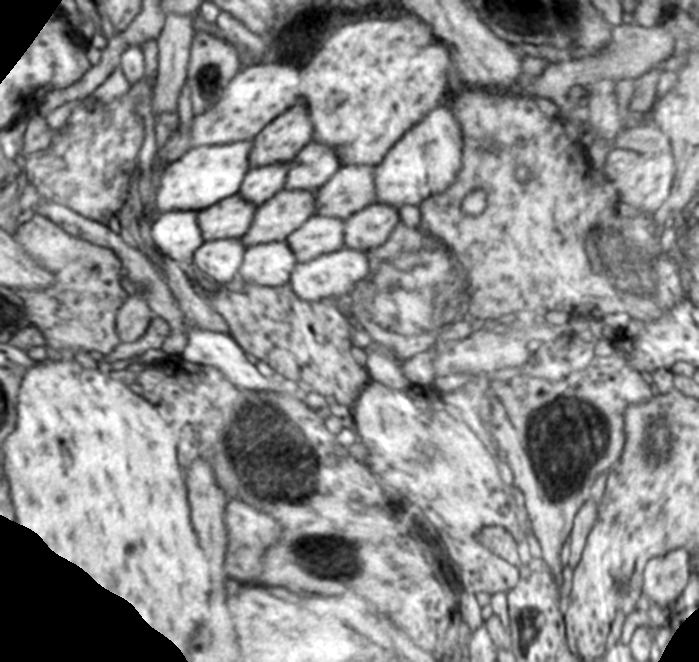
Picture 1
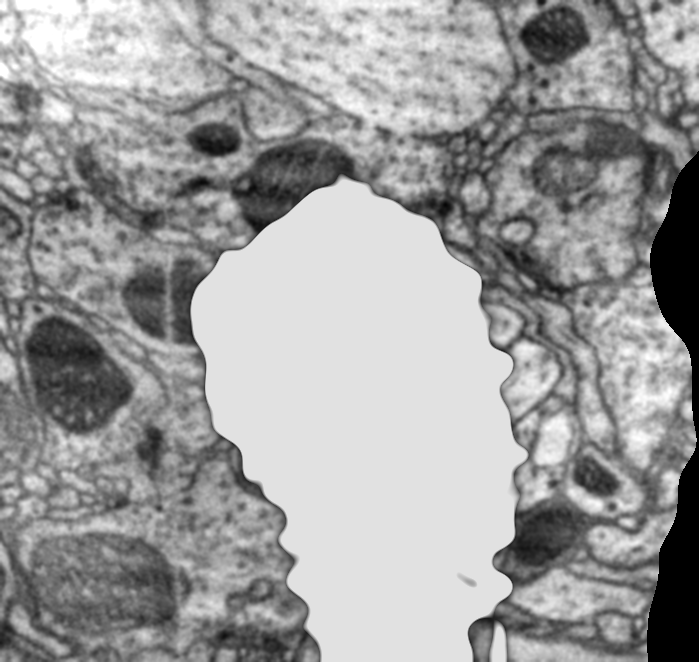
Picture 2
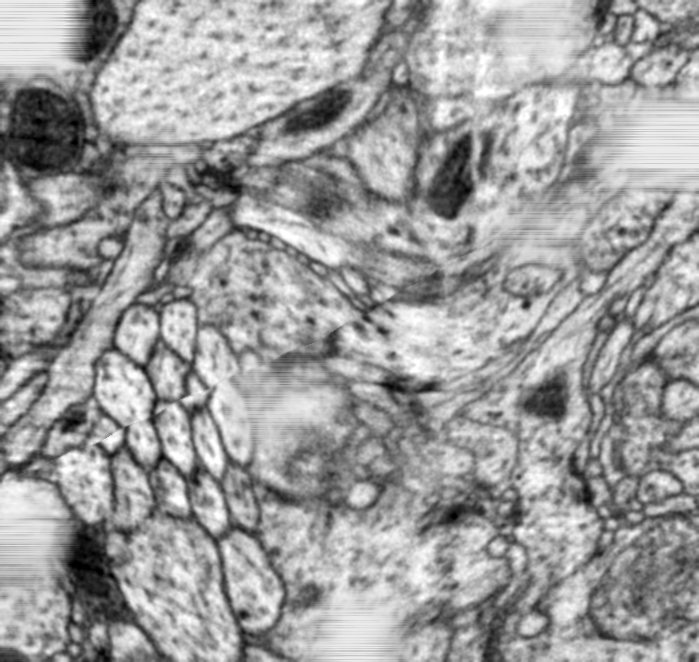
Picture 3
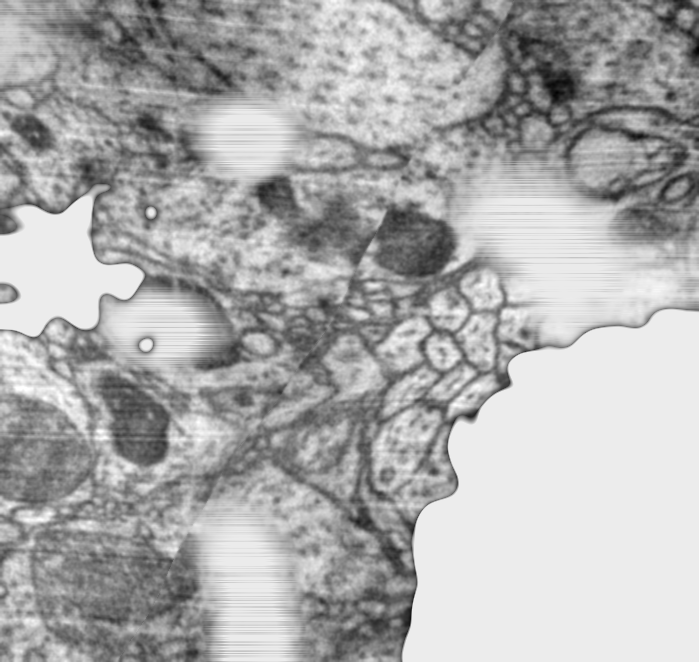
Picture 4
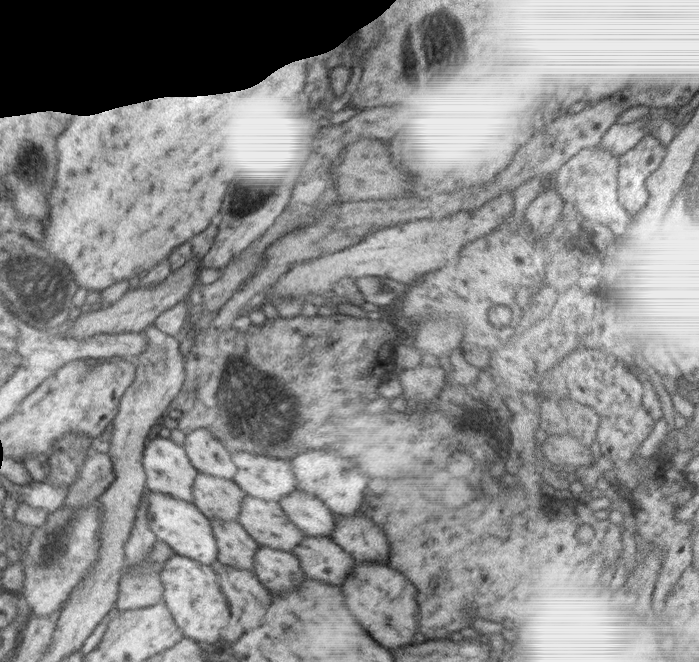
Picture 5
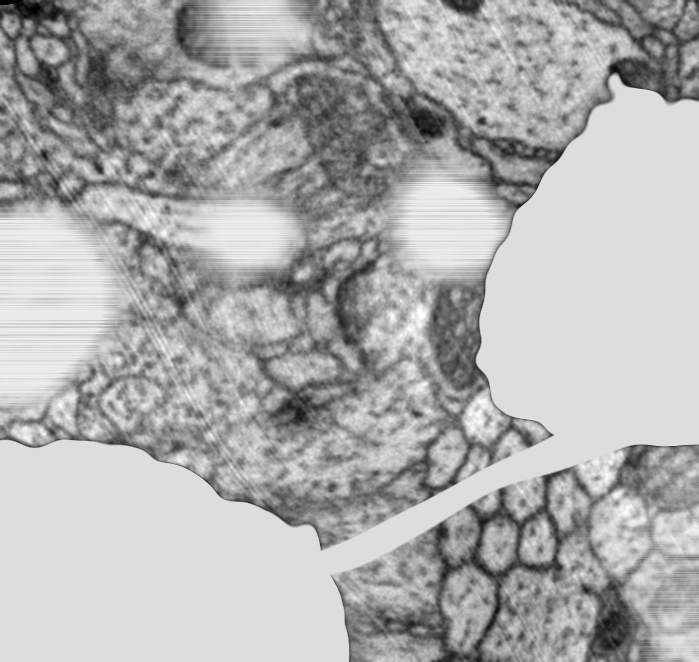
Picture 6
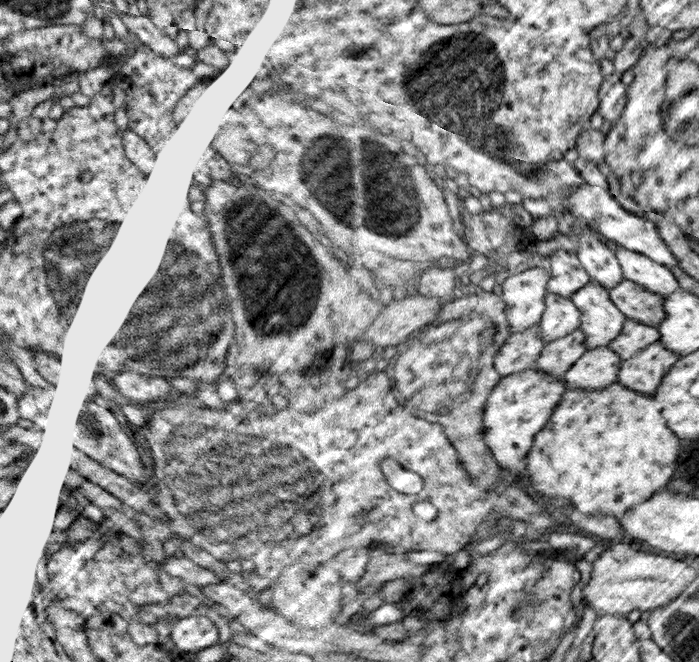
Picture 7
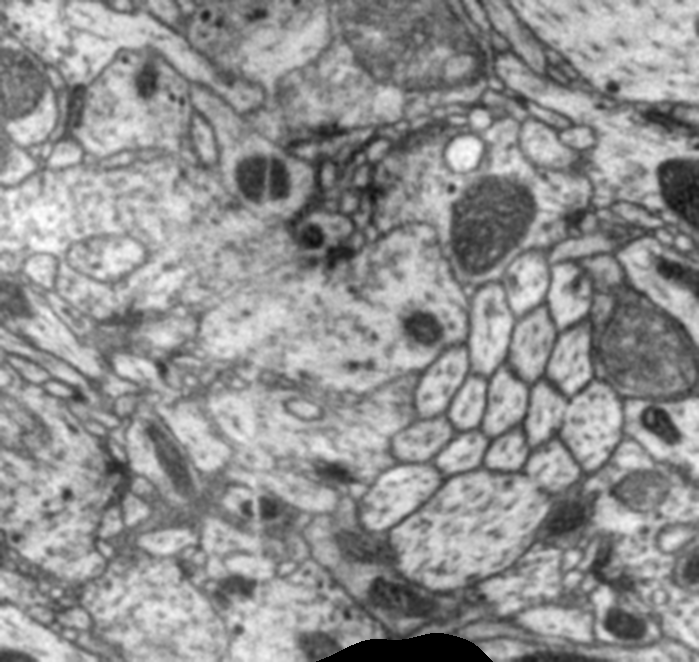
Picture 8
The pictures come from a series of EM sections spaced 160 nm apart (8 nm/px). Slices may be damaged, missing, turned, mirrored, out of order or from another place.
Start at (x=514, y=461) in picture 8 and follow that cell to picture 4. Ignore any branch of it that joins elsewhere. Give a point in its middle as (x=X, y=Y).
(x=482, y=393)

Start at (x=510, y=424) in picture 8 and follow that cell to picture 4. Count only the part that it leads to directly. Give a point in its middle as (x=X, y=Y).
(x=478, y=335)

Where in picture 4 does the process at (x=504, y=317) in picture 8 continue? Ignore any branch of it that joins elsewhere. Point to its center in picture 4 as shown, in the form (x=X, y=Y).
(x=451, y=312)

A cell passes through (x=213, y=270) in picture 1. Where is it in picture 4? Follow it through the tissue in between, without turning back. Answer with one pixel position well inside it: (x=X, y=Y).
(x=484, y=286)

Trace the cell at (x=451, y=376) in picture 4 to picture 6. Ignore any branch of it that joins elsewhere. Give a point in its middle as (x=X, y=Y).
(x=501, y=548)

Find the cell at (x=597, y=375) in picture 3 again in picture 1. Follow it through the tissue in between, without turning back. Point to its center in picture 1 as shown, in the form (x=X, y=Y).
(x=584, y=521)

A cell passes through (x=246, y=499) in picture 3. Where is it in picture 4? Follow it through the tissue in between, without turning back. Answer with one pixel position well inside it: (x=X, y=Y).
(x=411, y=387)

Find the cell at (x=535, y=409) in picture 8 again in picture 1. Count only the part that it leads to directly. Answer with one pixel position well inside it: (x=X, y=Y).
(x=256, y=183)

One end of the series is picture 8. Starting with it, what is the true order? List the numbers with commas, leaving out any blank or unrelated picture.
8, 6, 5, 3, 1, 2, 7, 4

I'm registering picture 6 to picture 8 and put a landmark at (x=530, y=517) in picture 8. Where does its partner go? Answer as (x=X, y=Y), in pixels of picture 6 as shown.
(x=575, y=639)

